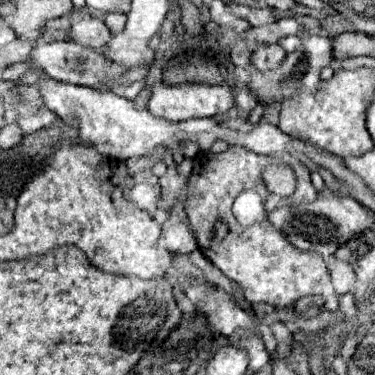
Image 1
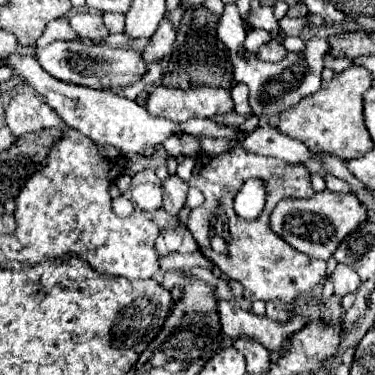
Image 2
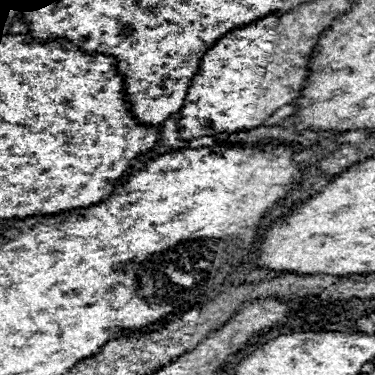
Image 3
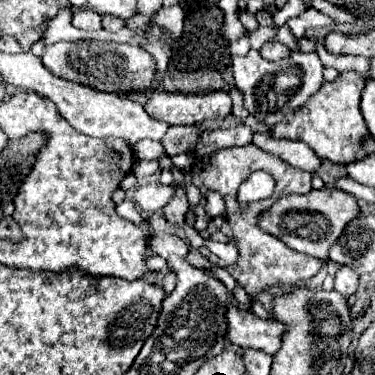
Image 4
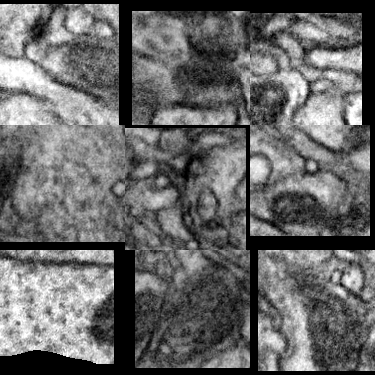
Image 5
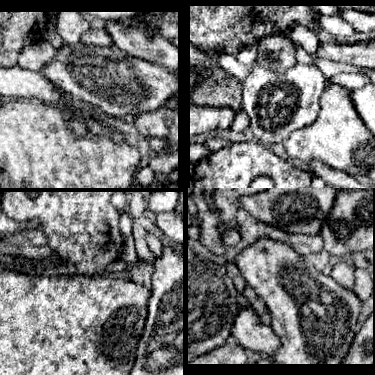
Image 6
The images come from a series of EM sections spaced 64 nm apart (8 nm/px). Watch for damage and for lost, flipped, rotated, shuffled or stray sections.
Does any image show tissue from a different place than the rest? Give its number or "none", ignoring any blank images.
3

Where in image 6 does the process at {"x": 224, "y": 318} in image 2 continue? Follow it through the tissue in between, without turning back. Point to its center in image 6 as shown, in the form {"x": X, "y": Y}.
{"x": 253, "y": 335}

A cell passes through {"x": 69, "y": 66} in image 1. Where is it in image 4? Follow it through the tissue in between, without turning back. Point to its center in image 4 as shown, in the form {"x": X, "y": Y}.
{"x": 106, "y": 67}

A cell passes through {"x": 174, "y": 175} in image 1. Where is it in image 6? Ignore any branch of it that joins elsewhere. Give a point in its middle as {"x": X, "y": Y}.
{"x": 172, "y": 225}

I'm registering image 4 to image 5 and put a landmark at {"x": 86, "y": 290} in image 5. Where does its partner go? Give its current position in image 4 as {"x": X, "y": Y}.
{"x": 97, "y": 301}

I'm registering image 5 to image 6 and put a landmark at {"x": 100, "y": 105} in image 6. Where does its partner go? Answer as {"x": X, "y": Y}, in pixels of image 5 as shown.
{"x": 104, "y": 97}

